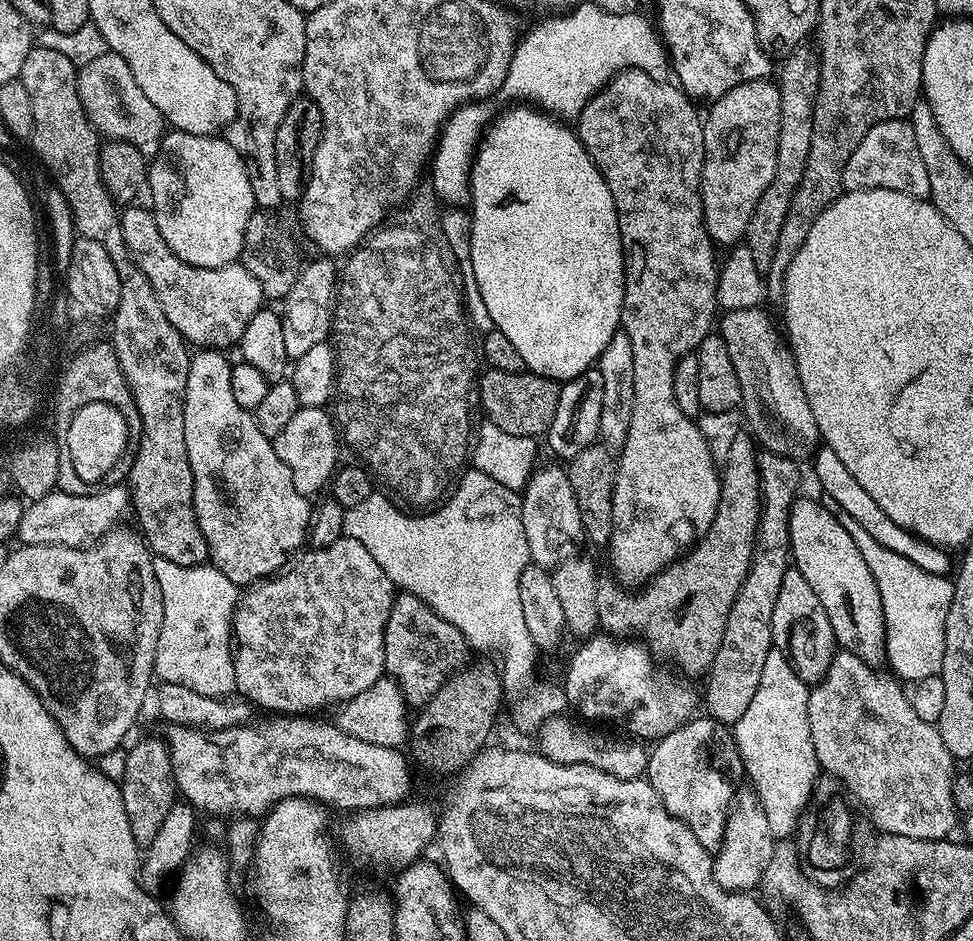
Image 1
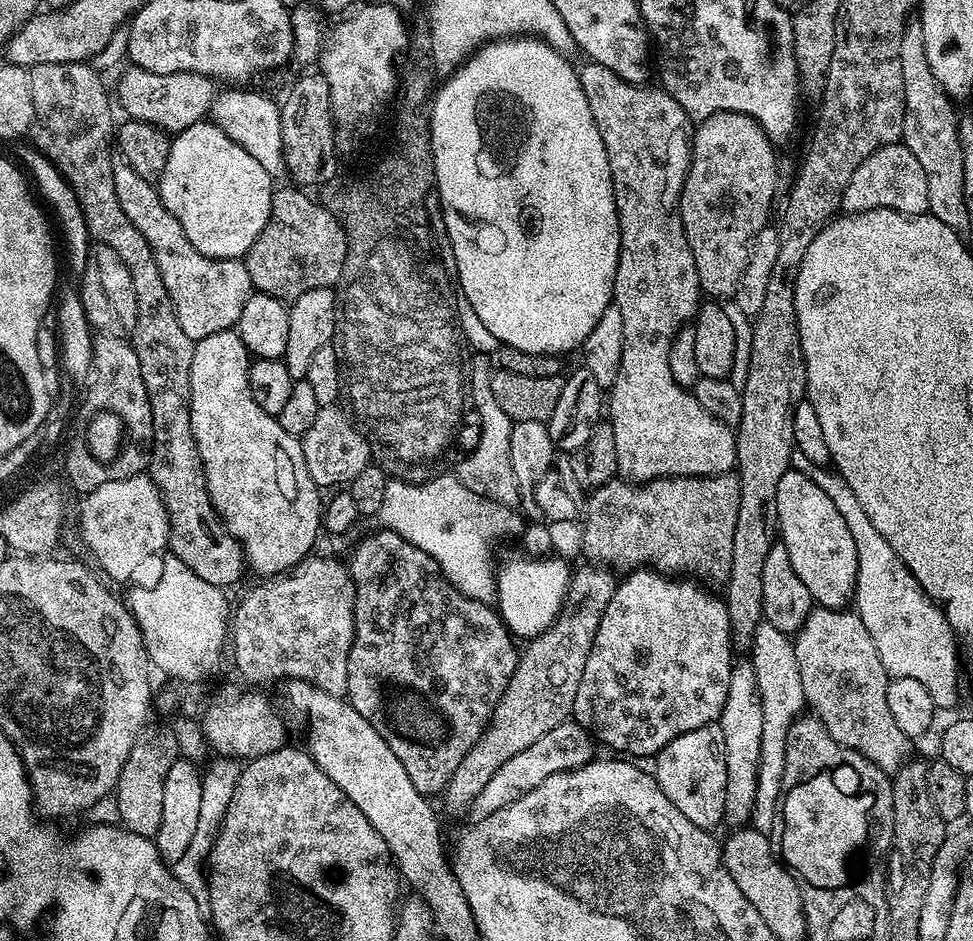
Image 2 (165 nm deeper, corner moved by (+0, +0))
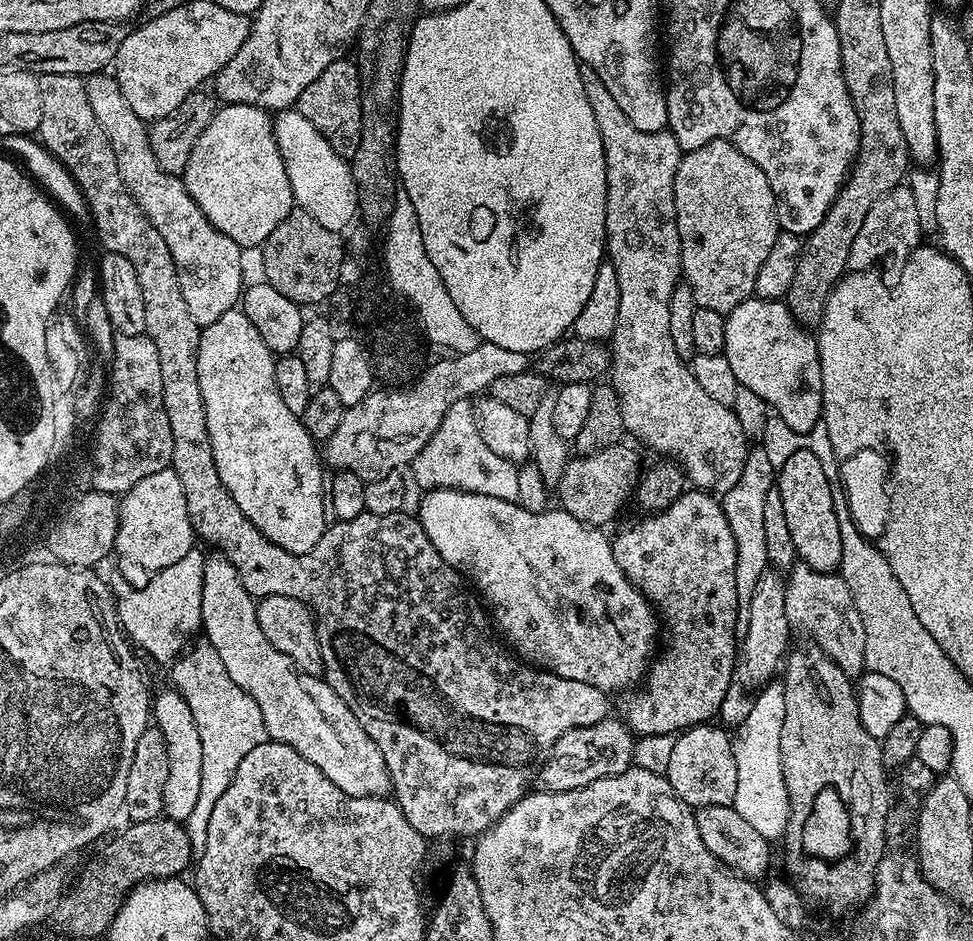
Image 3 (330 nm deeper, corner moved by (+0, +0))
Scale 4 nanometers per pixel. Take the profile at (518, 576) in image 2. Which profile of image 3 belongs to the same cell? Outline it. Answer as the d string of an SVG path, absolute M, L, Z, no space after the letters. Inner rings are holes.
M433 488L425 496L428 497L420 504L418 519L426 530L434 550L438 550L438 554L442 554L442 558L453 570L471 581L475 591L482 597L483 603L490 609L491 619L494 621L495 627L502 633L502 636L502 631L504 631L505 637L503 636L503 639L527 663L533 666L543 666L547 671L567 680L586 682L590 686L600 688L607 693L611 693L612 688L628 690L643 681L646 675L646 662L651 661L657 651L656 624L658 628L658 613L651 602L628 581L622 566L618 566L618 562L614 558L611 539L607 535L604 537L600 528L591 528L588 524L578 522L578 518L574 518L559 506L549 507L540 513L531 513L530 510L523 509L515 500L490 498L486 494L474 494L473 492L461 492L458 488Z

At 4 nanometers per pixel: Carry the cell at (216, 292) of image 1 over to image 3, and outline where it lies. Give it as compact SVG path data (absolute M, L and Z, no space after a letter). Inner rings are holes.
M107 71L95 72L84 80L84 85L90 107L94 109L94 118L98 118L98 126L102 126L102 134L106 134L114 150L122 182L170 249L170 258L174 258L178 270L178 286L182 286L182 299L190 309L190 318L201 326L218 322L222 314L241 303L246 287L245 253L240 244L234 242L234 238L226 238L226 234L216 229L206 214L198 210L198 202L190 198L181 177L166 174L166 170L158 166L158 158L154 158L154 150L150 150L149 125L130 110L130 102L122 98L115 75Z

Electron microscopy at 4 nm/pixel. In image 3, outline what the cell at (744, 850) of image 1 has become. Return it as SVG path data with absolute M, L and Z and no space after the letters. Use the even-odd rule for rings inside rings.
M767 570L760 576L752 597L746 600L746 630L738 644L738 656L742 661L742 672L745 672L756 686L763 685L785 663L790 651L788 639L794 636L790 622L786 618L786 580L779 571Z

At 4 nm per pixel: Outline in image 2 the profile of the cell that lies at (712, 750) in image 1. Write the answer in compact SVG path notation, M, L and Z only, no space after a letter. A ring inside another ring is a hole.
M719 723L698 726L698 730L690 730L686 734L678 734L674 742L670 742L654 757L654 775L662 794L694 822L699 828L715 829L716 823L724 820L724 807L726 806L726 742L722 742L722 730Z

